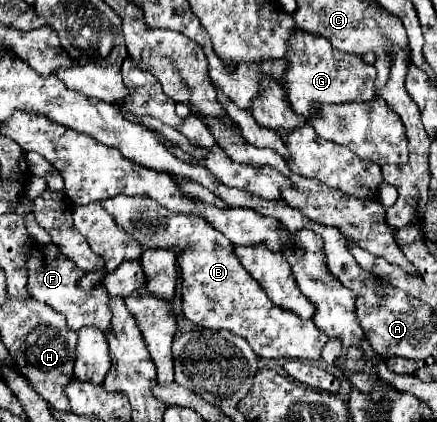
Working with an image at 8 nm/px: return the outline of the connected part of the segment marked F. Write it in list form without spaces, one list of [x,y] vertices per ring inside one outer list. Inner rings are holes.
[[[35,243],[35,251],[29,255],[27,269],[29,269],[29,279],[27,279],[29,295],[41,303],[51,305],[57,313],[63,313],[67,317],[69,329],[79,331],[83,325],[93,325],[101,331],[109,329],[111,311],[107,307],[109,295],[105,293],[105,287],[97,285],[93,293],[85,293],[85,289],[77,285],[79,277],[85,277],[85,271],[77,269],[73,261],[67,261],[67,257],[61,257],[61,249],[57,249],[55,243],[49,243],[49,245]]]

